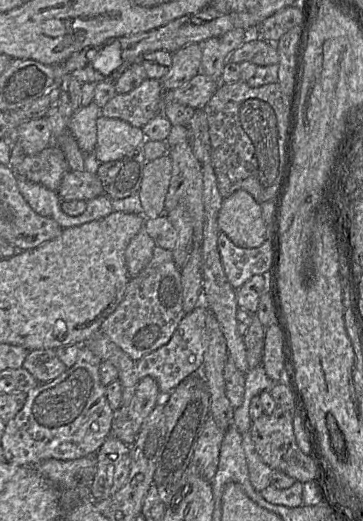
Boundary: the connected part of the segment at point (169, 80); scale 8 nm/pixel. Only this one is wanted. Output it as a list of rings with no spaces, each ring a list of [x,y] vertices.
[[[192,43],[172,54],[172,64],[160,80],[164,91],[182,87],[201,72],[202,44]]]

